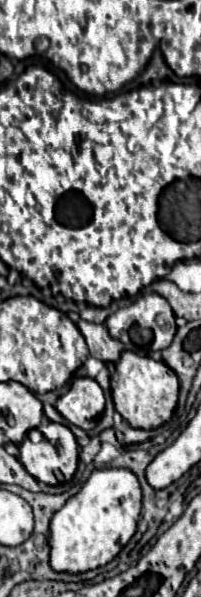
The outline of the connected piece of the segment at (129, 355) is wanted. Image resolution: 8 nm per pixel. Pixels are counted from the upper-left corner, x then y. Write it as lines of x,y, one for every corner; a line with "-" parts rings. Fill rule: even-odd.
124,351
112,375
112,399
114,399
116,411
132,427
156,429
164,425
176,409
178,377
162,361
154,361
152,357
142,357
132,351

